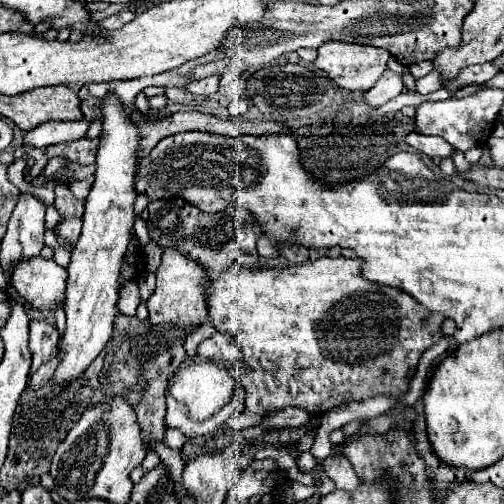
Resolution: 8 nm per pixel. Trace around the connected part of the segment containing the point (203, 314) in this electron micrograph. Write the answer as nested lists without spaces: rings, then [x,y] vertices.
[[[168,248],[162,254],[162,264],[158,266],[156,272],[156,290],[146,302],[150,312],[150,324],[174,326],[178,330],[188,330],[204,324],[208,318],[208,308],[204,302],[206,282],[208,282],[208,272],[204,268],[198,268],[192,260],[186,260],[180,252]]]

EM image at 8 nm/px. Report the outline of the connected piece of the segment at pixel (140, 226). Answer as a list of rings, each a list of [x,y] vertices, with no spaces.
[[[136,219],[134,223],[134,233],[139,239],[142,248],[145,248],[150,241],[147,229],[147,222],[143,219]]]

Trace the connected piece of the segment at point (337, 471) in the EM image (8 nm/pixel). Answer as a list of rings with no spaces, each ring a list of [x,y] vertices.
[[[328,456],[324,462],[322,462],[326,474],[334,480],[336,488],[342,488],[342,490],[348,490],[348,492],[354,492],[362,480],[356,476],[352,464],[344,458],[344,456]]]

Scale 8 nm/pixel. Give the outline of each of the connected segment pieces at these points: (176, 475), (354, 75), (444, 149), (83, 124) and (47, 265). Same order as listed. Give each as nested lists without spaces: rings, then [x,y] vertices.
[[[156,444],[154,450],[156,450],[156,454],[160,456],[160,460],[170,468],[168,476],[176,482],[178,488],[184,488],[184,484],[182,484],[182,468],[184,468],[184,460],[180,458],[180,450],[170,450],[166,444]]]
[[[326,42],[322,48],[318,48],[318,58],[314,62],[316,68],[328,74],[328,78],[342,90],[348,92],[366,92],[370,90],[382,72],[386,70],[386,62],[390,58],[390,52],[384,48],[374,46],[362,46],[362,44],[344,44],[344,42]]]
[[[410,132],[410,134],[404,138],[404,142],[406,142],[408,146],[412,146],[414,150],[418,150],[418,152],[430,156],[430,158],[434,158],[434,156],[438,156],[438,158],[448,158],[448,156],[452,154],[452,150],[454,150],[454,148],[450,148],[450,144],[446,144],[446,140],[442,140],[442,138],[438,138],[438,136],[418,134],[418,132]]]
[[[78,120],[78,122],[44,122],[32,130],[26,132],[24,144],[32,148],[44,148],[52,146],[64,140],[76,140],[78,136],[86,136],[90,122]]]
[[[36,256],[14,264],[10,286],[14,286],[14,290],[22,294],[22,298],[26,298],[36,310],[52,314],[54,306],[64,302],[66,276],[66,270],[54,260]]]

